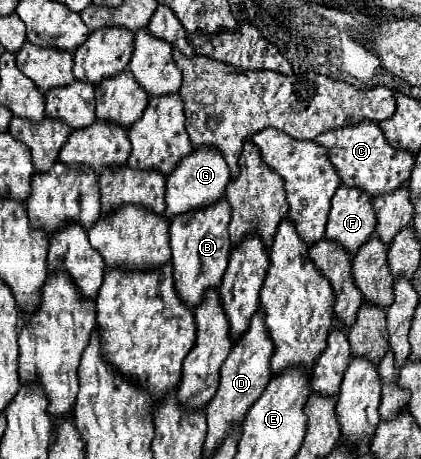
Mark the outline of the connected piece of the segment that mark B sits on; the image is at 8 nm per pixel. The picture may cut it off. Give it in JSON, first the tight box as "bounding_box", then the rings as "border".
{"bounding_box":[170,200,230,308],"border":[[[220,200],[212,206],[206,206],[184,216],[176,216],[170,222],[170,246],[172,246],[172,268],[174,268],[174,288],[180,300],[188,308],[196,308],[208,290],[216,290],[222,282],[224,270],[230,256],[228,240],[228,222],[230,222],[230,204]]]}

